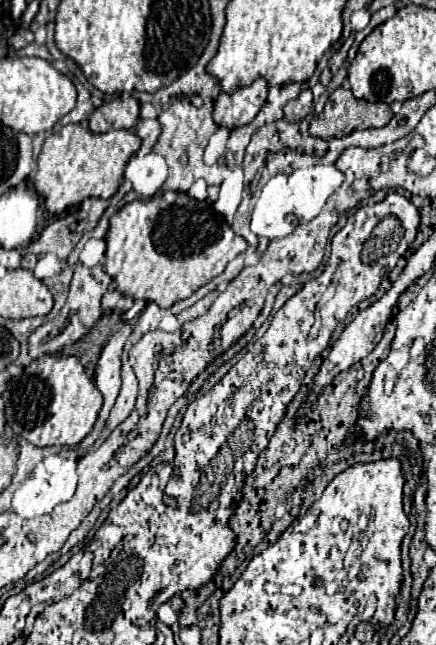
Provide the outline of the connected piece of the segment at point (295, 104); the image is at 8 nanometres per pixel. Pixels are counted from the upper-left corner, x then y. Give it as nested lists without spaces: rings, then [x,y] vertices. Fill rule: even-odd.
[[[303,89],[301,95],[297,99],[293,99],[291,103],[287,103],[287,107],[283,111],[285,111],[285,119],[289,123],[297,123],[303,117],[314,114],[314,97],[311,89]]]

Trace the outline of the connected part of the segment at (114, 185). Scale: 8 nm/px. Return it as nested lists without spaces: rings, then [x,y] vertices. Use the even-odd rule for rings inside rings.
[[[65,125],[45,139],[37,159],[39,169],[33,185],[45,201],[45,209],[55,215],[63,213],[67,207],[79,205],[87,197],[111,199],[121,185],[129,157],[135,155],[139,147],[141,139],[127,129],[95,135],[83,125]]]

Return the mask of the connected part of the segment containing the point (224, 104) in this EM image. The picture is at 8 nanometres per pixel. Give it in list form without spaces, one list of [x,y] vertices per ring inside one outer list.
[[[257,79],[253,85],[241,87],[231,95],[221,93],[213,107],[213,121],[219,127],[227,129],[237,129],[251,123],[259,109],[265,105],[267,91],[267,83],[263,79]]]

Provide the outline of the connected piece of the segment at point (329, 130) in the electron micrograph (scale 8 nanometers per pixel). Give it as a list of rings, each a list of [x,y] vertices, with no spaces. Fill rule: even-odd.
[[[339,87],[329,95],[323,113],[315,115],[309,133],[313,137],[345,137],[355,129],[385,127],[393,117],[387,103],[367,103],[355,99],[347,87]]]

